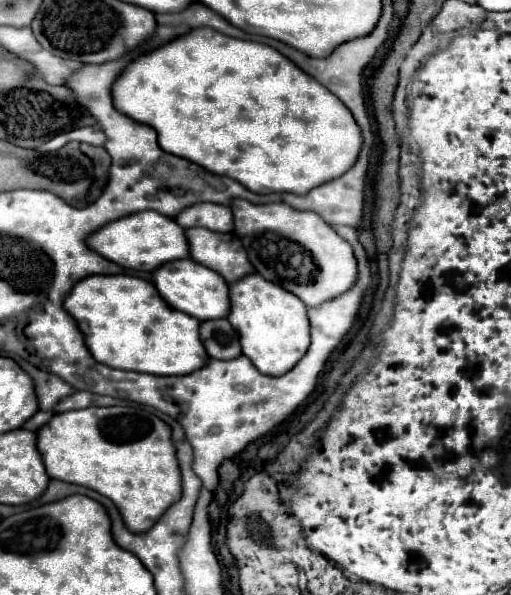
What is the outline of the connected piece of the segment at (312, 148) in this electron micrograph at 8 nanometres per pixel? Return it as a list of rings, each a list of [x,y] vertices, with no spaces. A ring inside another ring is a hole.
[[[195,27],[133,59],[113,81],[113,105],[129,119],[153,127],[167,153],[231,177],[253,193],[305,195],[353,167],[363,143],[351,111],[317,79],[269,45],[233,39],[211,27]]]

